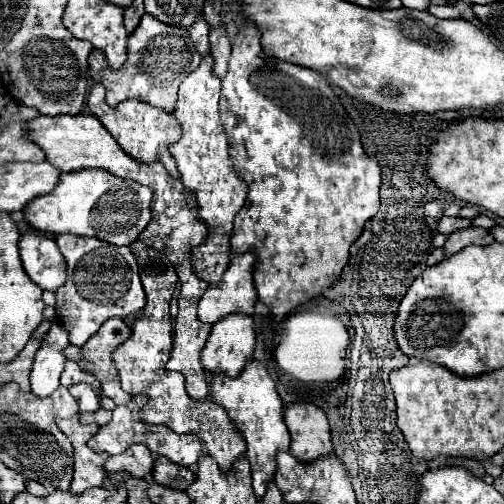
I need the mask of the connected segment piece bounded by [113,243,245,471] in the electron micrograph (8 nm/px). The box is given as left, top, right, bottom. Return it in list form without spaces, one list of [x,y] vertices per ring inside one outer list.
[[[133,243],[129,249],[133,251],[133,255],[139,263],[139,275],[141,275],[147,303],[141,309],[141,313],[135,315],[131,335],[127,337],[127,341],[123,345],[117,347],[117,351],[113,355],[117,371],[119,371],[121,387],[129,395],[137,395],[137,393],[149,395],[149,401],[141,409],[141,415],[139,415],[145,423],[167,425],[169,429],[173,429],[177,433],[199,435],[199,439],[205,445],[205,451],[219,463],[219,467],[223,471],[229,471],[233,461],[245,453],[243,435],[237,431],[235,423],[231,421],[227,411],[223,411],[221,405],[217,405],[211,399],[203,399],[203,401],[191,399],[185,391],[185,377],[179,371],[165,369],[165,365],[169,361],[171,345],[173,345],[173,335],[171,335],[173,325],[171,325],[171,315],[169,315],[169,301],[171,301],[175,285],[177,285],[177,273],[163,253],[159,253],[147,245],[137,245],[137,243]]]

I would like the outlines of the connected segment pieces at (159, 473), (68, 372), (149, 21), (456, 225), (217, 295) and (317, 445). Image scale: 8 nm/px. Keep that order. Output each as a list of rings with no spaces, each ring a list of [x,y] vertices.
[[[157,457],[155,459],[155,467],[151,471],[151,477],[155,483],[165,485],[165,487],[173,487],[179,491],[185,491],[191,483],[189,483],[189,469],[187,467],[179,467],[175,463],[171,463],[169,459]]]
[[[67,360],[64,371],[60,377],[60,384],[64,387],[71,387],[73,383],[99,381],[94,375],[83,372],[76,363]]]
[[[145,13],[141,17],[141,23],[137,25],[137,29],[129,35],[127,49],[129,49],[127,61],[117,71],[107,63],[107,57],[101,49],[93,49],[89,55],[91,77],[93,77],[93,81],[99,81],[105,85],[107,103],[113,107],[123,99],[139,97],[147,103],[153,103],[155,107],[163,107],[167,111],[173,111],[179,83],[201,61],[201,55],[197,53],[195,45],[191,43],[189,33],[183,27],[173,27],[173,25],[161,23],[157,17]]]
[[[443,217],[441,221],[439,221],[439,233],[453,233],[453,231],[457,231],[457,229],[463,229],[463,227],[469,227],[471,225],[471,221],[469,219],[461,219],[461,217]]]
[[[245,251],[241,255],[231,255],[229,269],[225,271],[217,287],[209,287],[197,307],[199,319],[205,323],[215,323],[231,311],[253,311],[257,301],[257,291],[253,285],[255,253]]]
[[[297,401],[285,409],[283,417],[291,433],[289,451],[295,457],[303,461],[315,461],[319,455],[333,451],[327,415],[321,407],[307,401]]]

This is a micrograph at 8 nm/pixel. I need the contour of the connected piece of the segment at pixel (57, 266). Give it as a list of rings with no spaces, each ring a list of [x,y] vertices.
[[[39,231],[25,233],[19,241],[19,253],[27,275],[41,289],[55,291],[63,285],[67,265],[51,235],[43,235]]]

